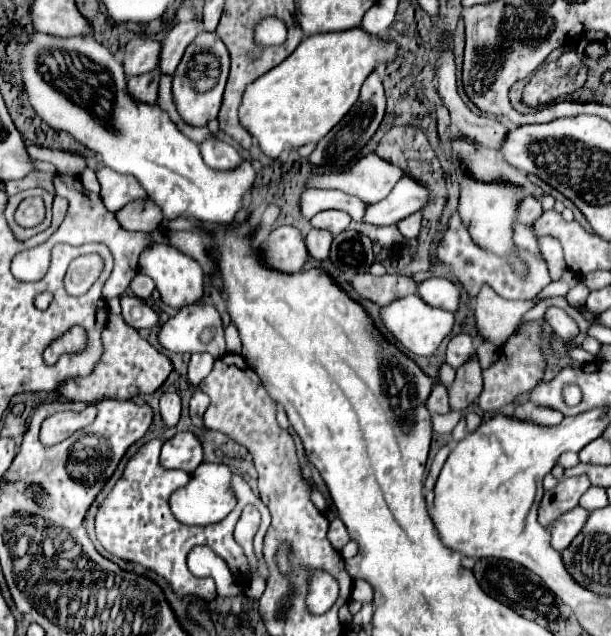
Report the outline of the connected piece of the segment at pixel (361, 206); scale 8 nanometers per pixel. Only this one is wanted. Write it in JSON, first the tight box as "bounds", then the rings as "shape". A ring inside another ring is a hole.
{"bounds":[301,189,367,221],"shape":[[[307,189],[301,195],[301,213],[303,217],[311,219],[315,213],[325,209],[339,209],[353,217],[353,221],[363,219],[363,211],[367,209],[367,203],[361,199],[355,199],[353,195],[347,195],[343,191],[335,189]]]}

